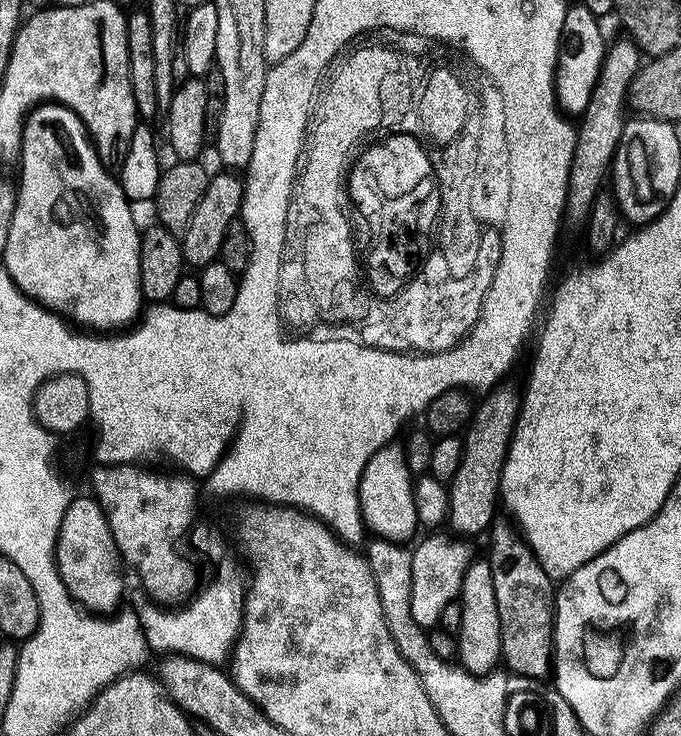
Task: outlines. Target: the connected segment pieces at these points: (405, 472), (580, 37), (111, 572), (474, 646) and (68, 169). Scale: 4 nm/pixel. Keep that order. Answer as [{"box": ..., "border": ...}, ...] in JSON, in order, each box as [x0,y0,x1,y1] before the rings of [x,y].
[{"box":[360,446,420,545],"border":[[[389,446],[374,454],[370,466],[366,466],[362,474],[360,509],[364,515],[364,527],[373,537],[407,545],[408,539],[418,532],[420,519],[416,505],[416,485],[403,447]]]},{"box":[556,2,606,117],"border":[[[576,2],[576,5],[573,3],[569,7],[564,41],[560,44],[560,57],[556,63],[556,102],[560,111],[569,117],[583,117],[590,106],[590,98],[594,98],[594,86],[598,86],[606,55],[604,32],[600,26],[602,20],[592,14],[582,2]]]},{"box":[56,498,124,614],"border":[[[95,498],[73,499],[62,522],[60,540],[56,544],[56,566],[73,601],[81,608],[93,614],[112,614],[121,607],[119,604],[124,600],[124,576],[120,573],[120,551],[108,519]]]},{"box":[458,559,504,676],"border":[[[477,559],[473,564],[471,564],[466,570],[466,578],[462,582],[462,590],[460,591],[459,604],[462,606],[462,630],[458,637],[458,660],[462,667],[468,671],[472,676],[490,676],[497,671],[496,667],[501,667],[502,657],[504,654],[504,623],[500,617],[500,611],[498,610],[498,589],[494,586],[494,570],[492,569],[491,563],[487,559],[480,560]]]},{"box":[2,102,146,334],"border":[[[45,102],[39,105],[24,122],[24,149],[20,151],[19,168],[17,209],[14,210],[9,241],[2,250],[3,268],[10,274],[10,278],[14,278],[14,282],[28,297],[37,304],[43,304],[45,308],[56,315],[67,318],[73,325],[79,326],[81,329],[91,330],[96,334],[116,334],[121,330],[131,329],[141,319],[146,308],[146,301],[142,294],[142,270],[140,269],[142,228],[136,225],[136,216],[132,213],[133,201],[129,200],[119,179],[101,162],[96,147],[92,144],[92,135],[86,130],[82,118],[78,118],[78,114],[74,114],[69,108],[63,108],[61,104]]]}]

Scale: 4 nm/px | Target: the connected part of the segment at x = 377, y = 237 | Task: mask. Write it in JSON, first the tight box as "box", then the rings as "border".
{"box":[346,134,417,295],"border":[[[392,134],[381,139],[378,144],[365,147],[359,153],[358,159],[351,166],[350,175],[346,180],[346,192],[356,192],[356,200],[360,200],[360,208],[368,212],[368,220],[372,220],[372,232],[374,233],[374,246],[368,251],[366,257],[369,260],[369,274],[371,281],[380,288],[380,292],[391,295],[397,288],[405,285],[408,276],[411,275],[412,254],[404,254],[402,250],[384,250],[384,242],[388,244],[388,238],[400,238],[392,236],[396,232],[392,224],[392,215],[398,218],[398,210],[404,206],[404,188],[384,188],[384,180],[380,180],[380,172],[384,172],[384,164],[388,164],[388,148],[396,148],[396,144],[413,144],[417,137],[412,134]]]}

